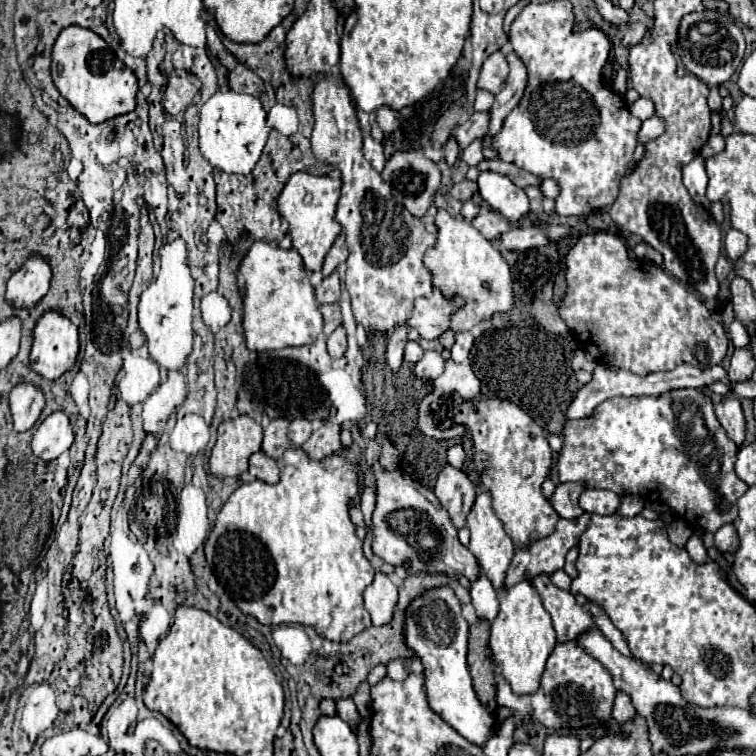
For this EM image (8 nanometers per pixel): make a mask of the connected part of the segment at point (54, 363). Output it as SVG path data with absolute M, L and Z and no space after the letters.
M56 311L44 313L34 329L30 367L48 381L70 371L78 355L76 325Z

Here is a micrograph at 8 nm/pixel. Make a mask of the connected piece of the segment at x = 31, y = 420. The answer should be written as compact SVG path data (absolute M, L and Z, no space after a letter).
M20 383L10 393L10 411L14 431L28 431L38 421L44 409L44 395L32 383Z

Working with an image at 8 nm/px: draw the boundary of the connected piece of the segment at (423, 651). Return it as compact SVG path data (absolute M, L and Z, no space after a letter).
M448 587L430 589L428 593L412 601L412 605L408 607L404 635L406 635L408 647L416 651L416 657L424 665L426 695L428 695L430 707L470 743L484 747L488 739L494 735L498 721L494 713L480 703L472 687L472 679L466 665L468 623L462 617L460 601L452 593L452 589Z

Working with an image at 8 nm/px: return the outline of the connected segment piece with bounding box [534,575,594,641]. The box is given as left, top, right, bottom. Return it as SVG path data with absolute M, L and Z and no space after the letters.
M534 577L534 585L552 617L552 627L558 635L558 641L574 641L594 627L592 615L576 603L572 593L552 585L550 577Z

